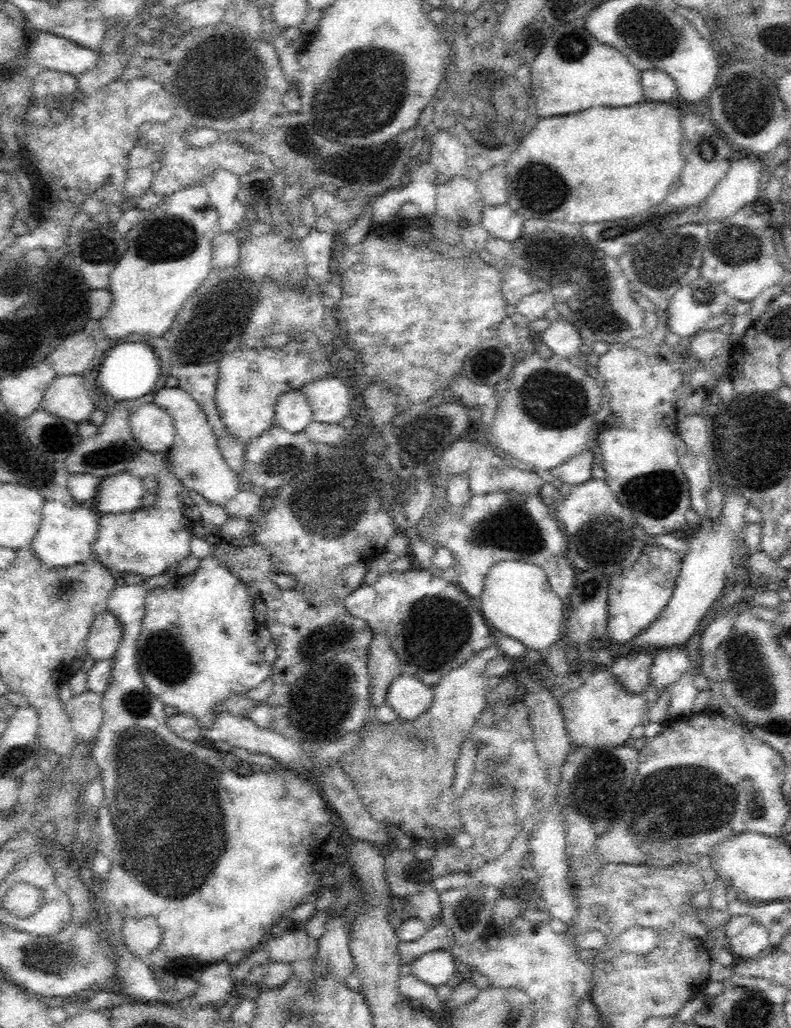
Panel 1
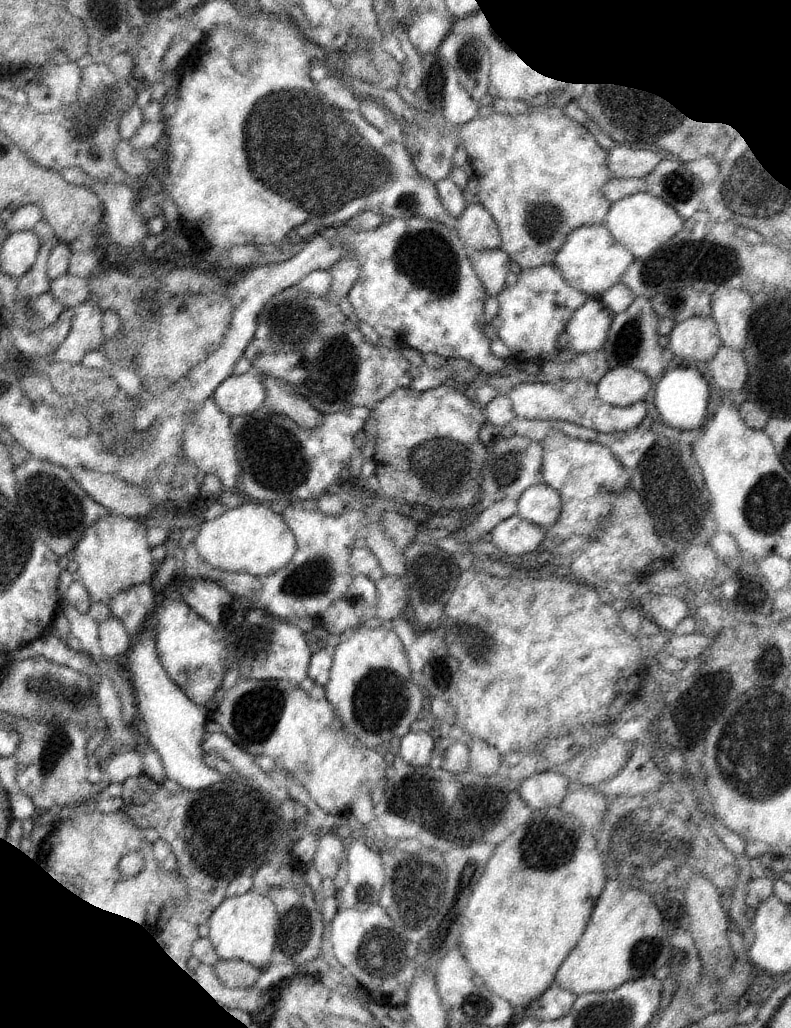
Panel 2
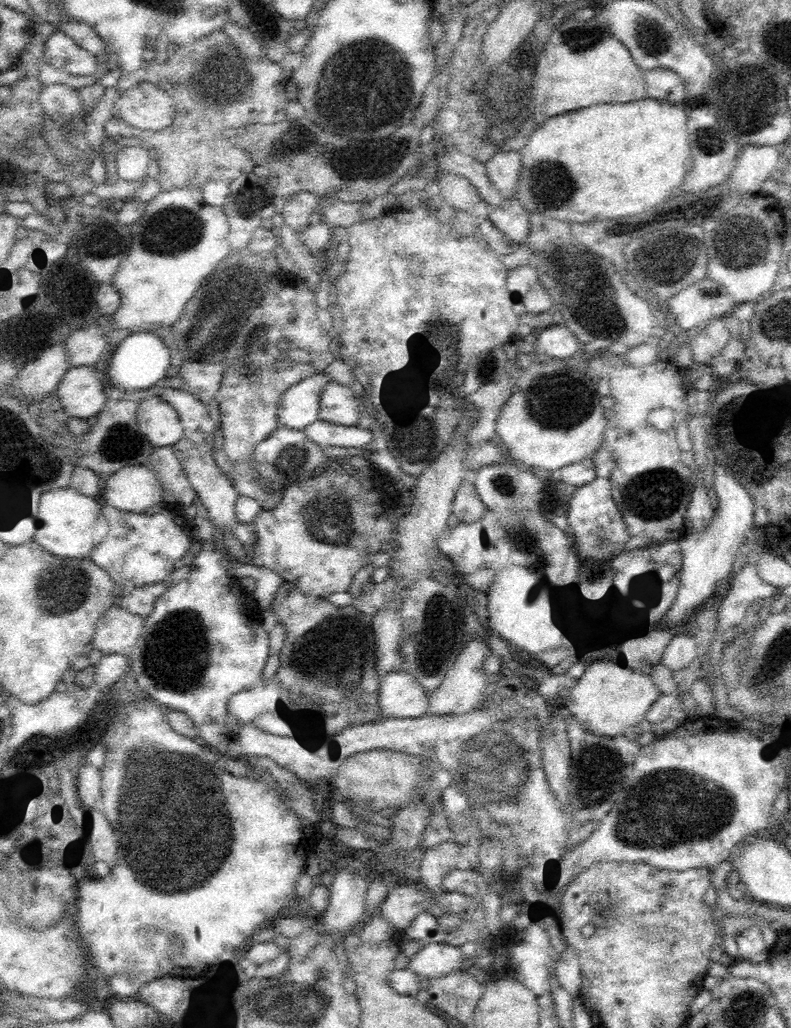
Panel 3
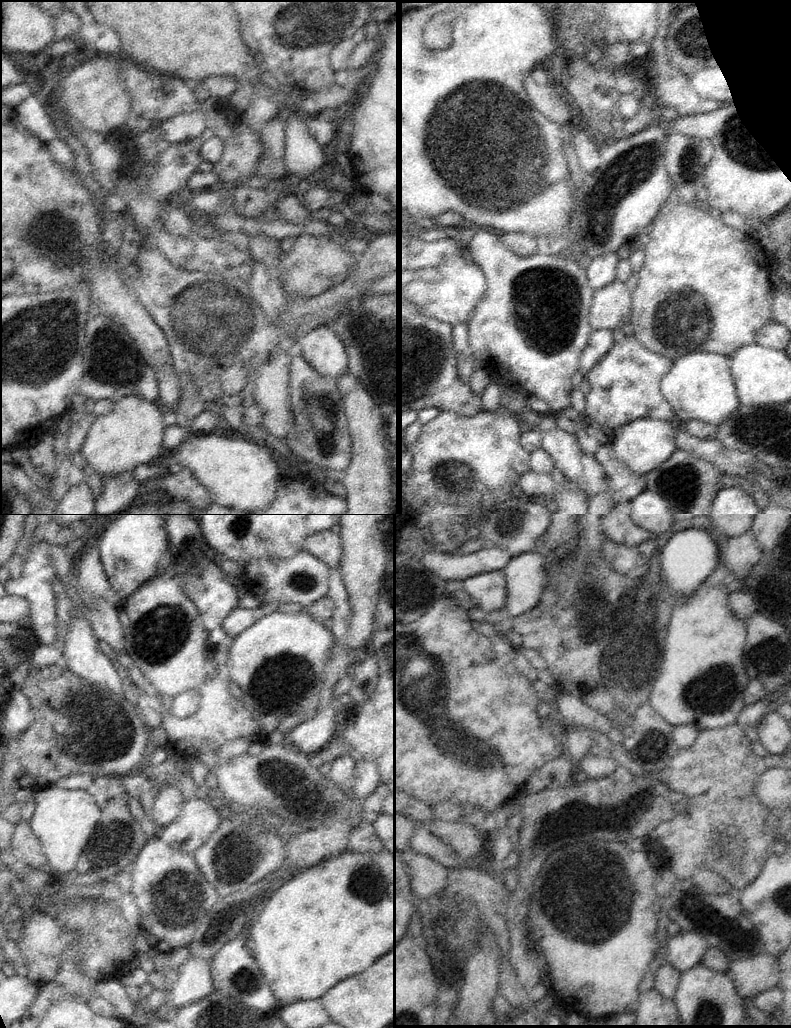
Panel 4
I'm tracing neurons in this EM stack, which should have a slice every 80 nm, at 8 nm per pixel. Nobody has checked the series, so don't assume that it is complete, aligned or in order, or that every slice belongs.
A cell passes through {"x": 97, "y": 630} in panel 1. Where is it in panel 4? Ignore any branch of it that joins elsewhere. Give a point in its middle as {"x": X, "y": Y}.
{"x": 610, "y": 310}

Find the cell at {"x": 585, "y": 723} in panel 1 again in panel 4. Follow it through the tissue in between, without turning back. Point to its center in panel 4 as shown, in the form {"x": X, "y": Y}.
{"x": 131, "y": 433}

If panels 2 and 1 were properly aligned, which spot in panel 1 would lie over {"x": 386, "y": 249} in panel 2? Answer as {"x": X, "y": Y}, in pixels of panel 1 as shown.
{"x": 192, "y": 691}

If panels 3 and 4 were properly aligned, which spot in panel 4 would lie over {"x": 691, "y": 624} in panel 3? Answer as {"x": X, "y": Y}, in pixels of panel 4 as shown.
{"x": 78, "y": 526}

